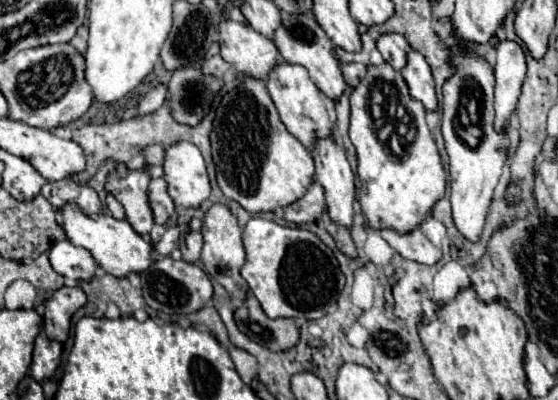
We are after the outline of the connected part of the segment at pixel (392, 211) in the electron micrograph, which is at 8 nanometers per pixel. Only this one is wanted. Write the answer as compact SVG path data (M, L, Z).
M370 64L350 94L350 140L358 156L358 204L374 230L414 230L444 196L446 176L426 124L424 106L412 100L404 78L388 64Z

